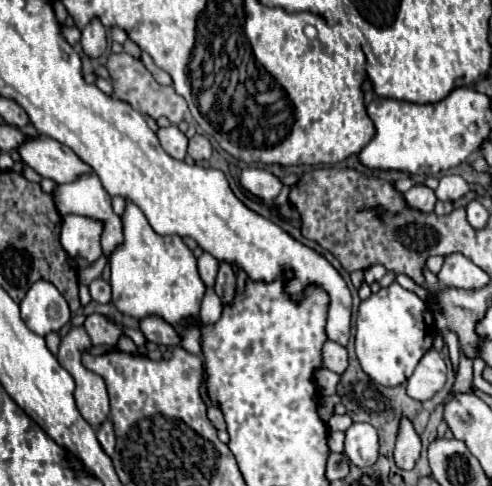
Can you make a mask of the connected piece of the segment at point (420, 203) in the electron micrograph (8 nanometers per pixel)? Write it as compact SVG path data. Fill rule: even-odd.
M416 184L416 186L412 186L406 194L404 194L404 198L406 198L406 202L412 206L412 208L416 208L416 210L420 210L420 212L432 212L434 210L434 204L436 204L436 194L434 194L434 190L432 188L428 188L428 186L424 186L424 184Z

